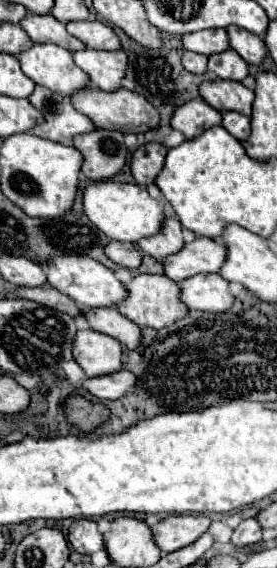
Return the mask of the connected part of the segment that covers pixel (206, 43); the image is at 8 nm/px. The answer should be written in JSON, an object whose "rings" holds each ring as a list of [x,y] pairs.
{"rings":[[[205,29],[205,31],[195,31],[185,37],[181,37],[181,43],[187,51],[203,53],[203,55],[213,55],[213,53],[223,53],[229,49],[229,39],[225,29]]]}

